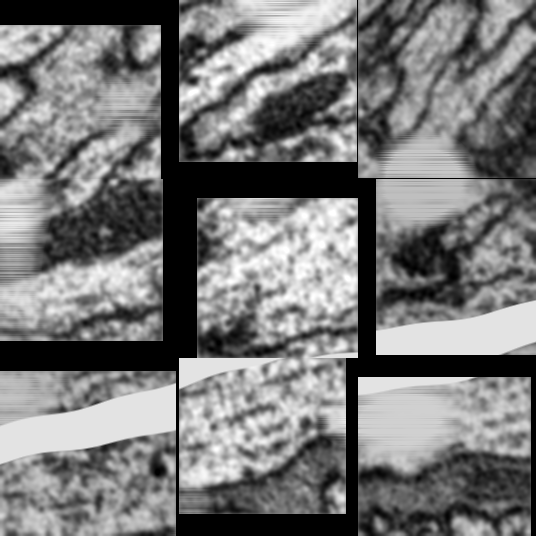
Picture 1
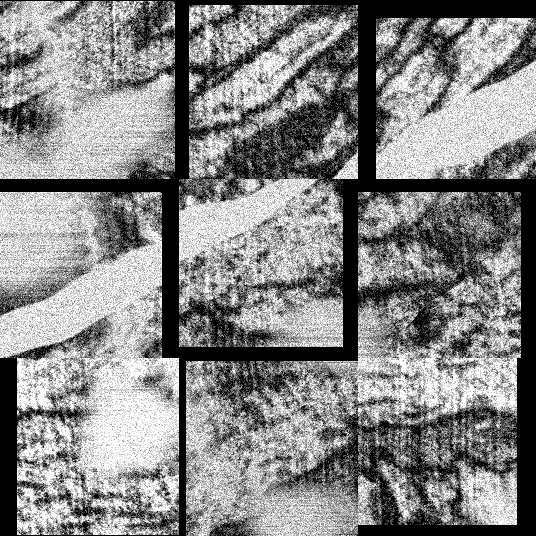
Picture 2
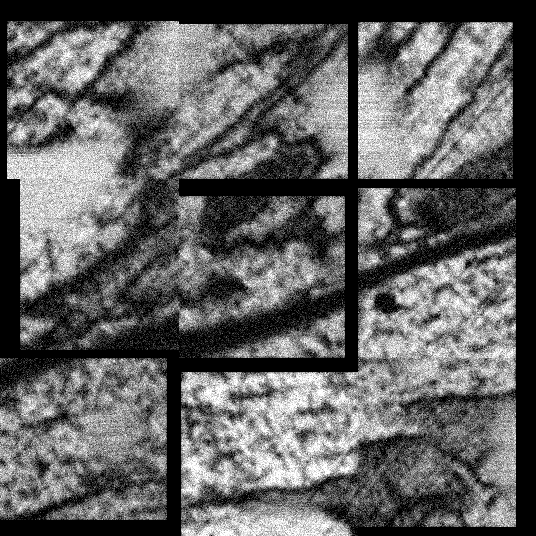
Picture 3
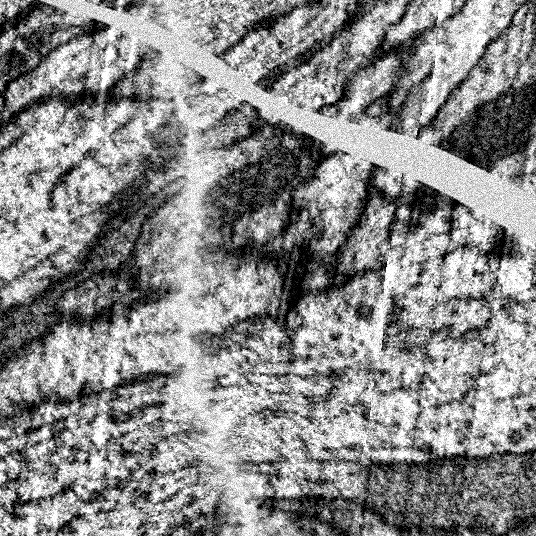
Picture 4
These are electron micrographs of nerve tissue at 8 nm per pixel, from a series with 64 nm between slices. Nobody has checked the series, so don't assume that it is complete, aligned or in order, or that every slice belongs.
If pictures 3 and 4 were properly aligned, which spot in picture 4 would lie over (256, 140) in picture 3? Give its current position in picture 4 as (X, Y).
(268, 125)

